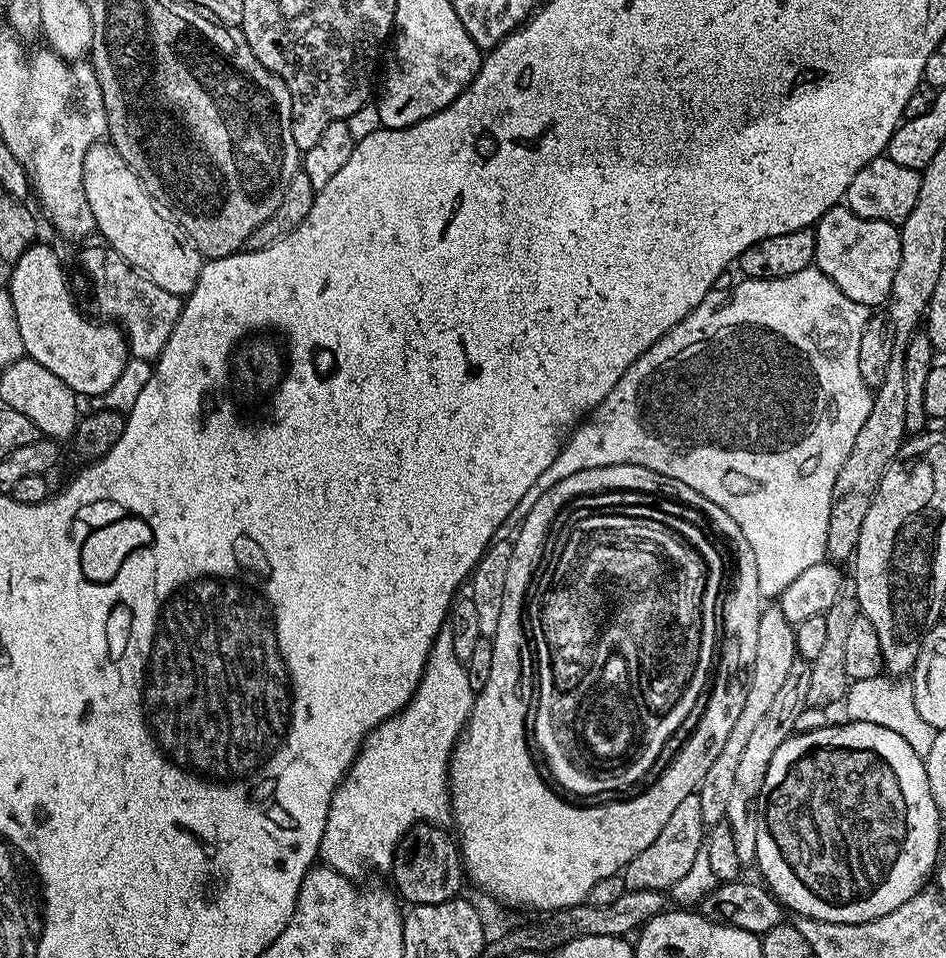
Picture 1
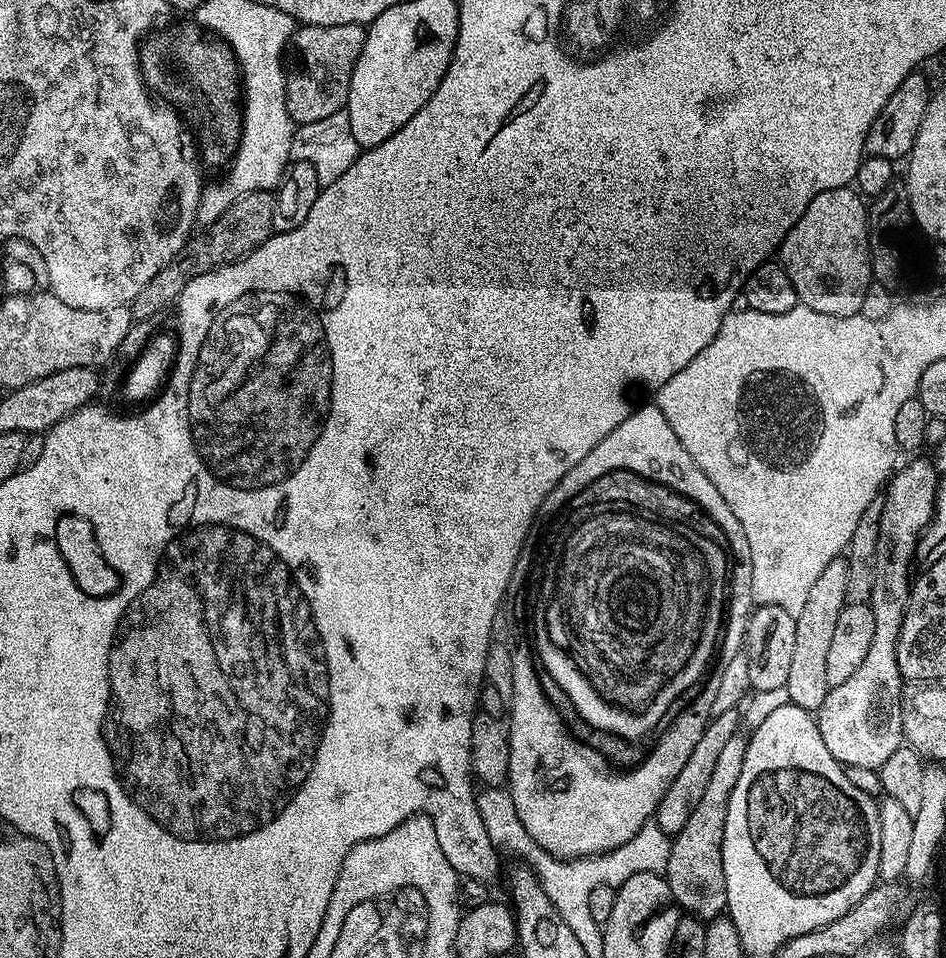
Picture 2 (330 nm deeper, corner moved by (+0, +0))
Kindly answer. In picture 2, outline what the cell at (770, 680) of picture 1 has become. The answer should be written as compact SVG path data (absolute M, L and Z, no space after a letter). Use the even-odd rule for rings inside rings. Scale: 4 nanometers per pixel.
M737 734L722 746L718 763L710 774L710 783L698 801L698 807L690 814L686 826L675 836L670 850L670 862L666 879L672 891L673 901L684 907L685 913L691 914L701 921L715 920L727 909L726 874L722 870L722 834L726 824L726 810L730 802L730 794L738 774L742 772L742 758L746 756L748 736Z

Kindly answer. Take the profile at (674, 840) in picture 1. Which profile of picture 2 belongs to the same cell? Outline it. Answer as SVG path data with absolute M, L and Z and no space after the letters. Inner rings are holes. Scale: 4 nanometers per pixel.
M721 707L718 716L709 719L702 738L698 738L698 742L694 742L694 750L690 750L690 758L686 758L686 764L682 766L682 770L678 770L678 778L674 778L666 794L662 794L656 807L654 822L668 836L675 838L682 830L682 826L686 826L691 812L698 807L698 801L702 799L702 794L710 783L710 774L714 770L714 765L718 763L722 746L726 746L726 742L730 742L730 738L737 735L739 728L736 727L740 724L740 711L739 707Z

